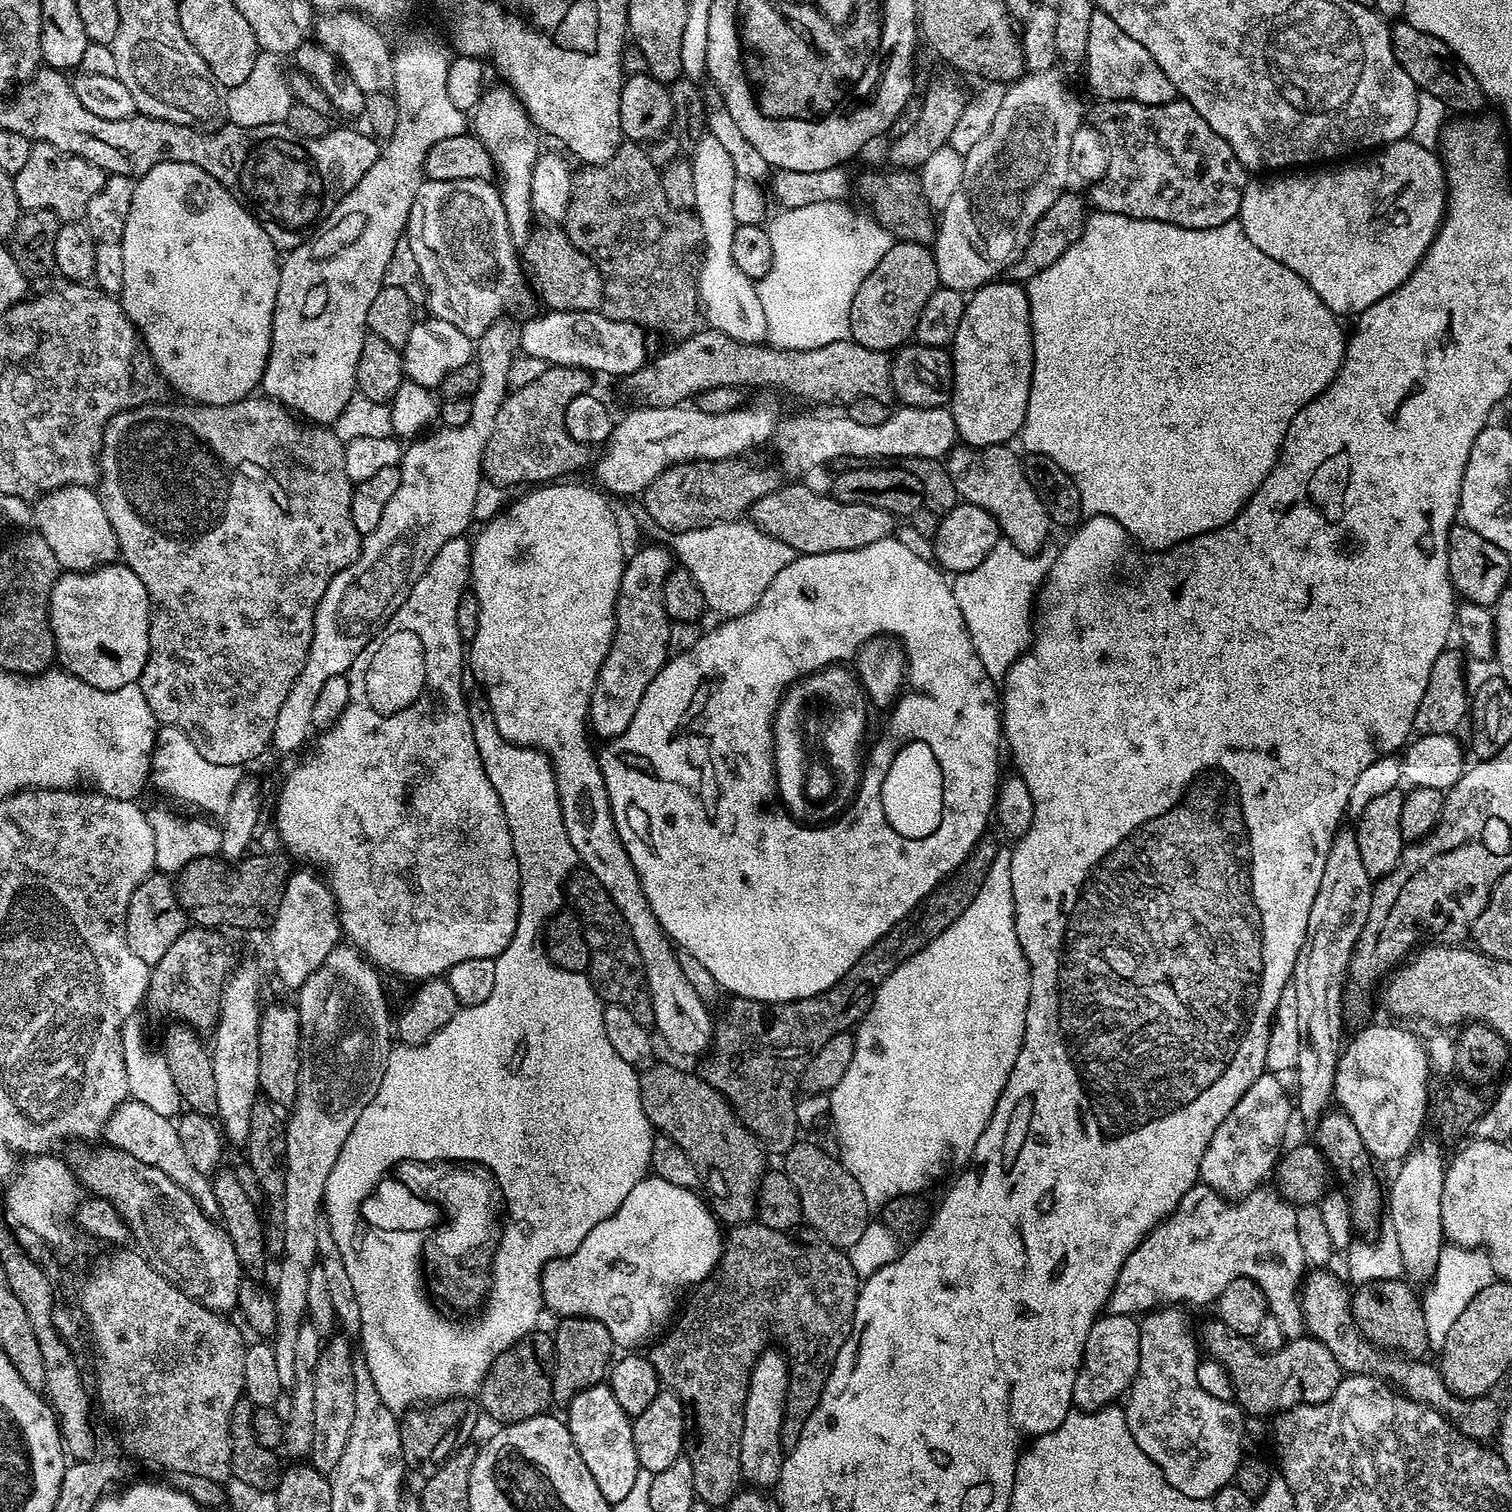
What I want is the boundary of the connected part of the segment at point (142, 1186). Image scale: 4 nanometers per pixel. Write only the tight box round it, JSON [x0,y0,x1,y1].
[66,1146,242,1313]

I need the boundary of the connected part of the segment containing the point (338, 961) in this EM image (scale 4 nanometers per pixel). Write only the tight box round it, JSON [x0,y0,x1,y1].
[272,942,394,1392]

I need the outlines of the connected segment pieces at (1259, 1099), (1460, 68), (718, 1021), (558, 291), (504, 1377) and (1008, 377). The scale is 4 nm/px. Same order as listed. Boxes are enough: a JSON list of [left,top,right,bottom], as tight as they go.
[[1200,1070,1294,1202],[1390,22,1486,114],[698,838,998,1153],[522,226,604,312],[478,1331,556,1425],[948,280,1033,448]]

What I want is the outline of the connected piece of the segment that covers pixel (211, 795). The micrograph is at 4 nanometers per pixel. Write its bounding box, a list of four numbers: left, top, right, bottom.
[151,727,242,817]

